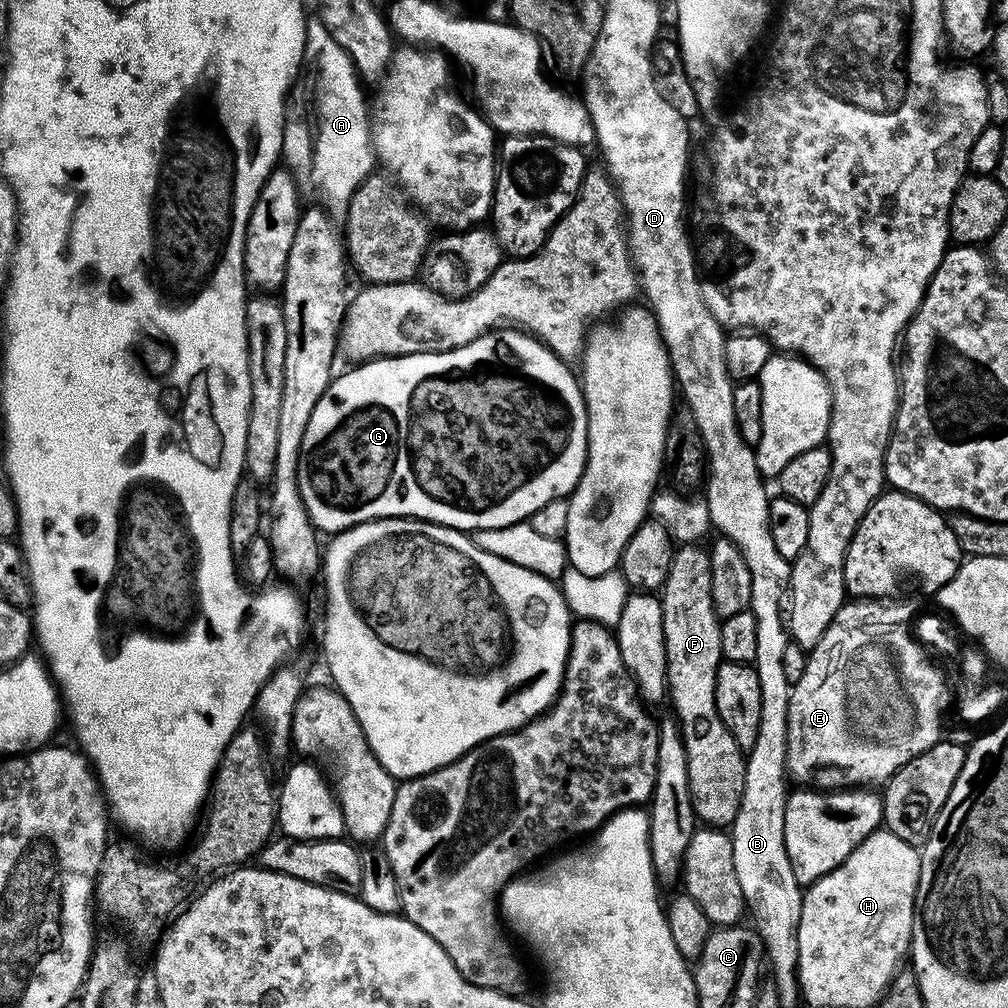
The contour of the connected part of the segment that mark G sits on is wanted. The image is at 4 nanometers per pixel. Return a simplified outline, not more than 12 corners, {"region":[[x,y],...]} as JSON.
{"region":[[524,330],[357,363],[298,490],[321,533],[471,534],[571,496],[581,381]]}

